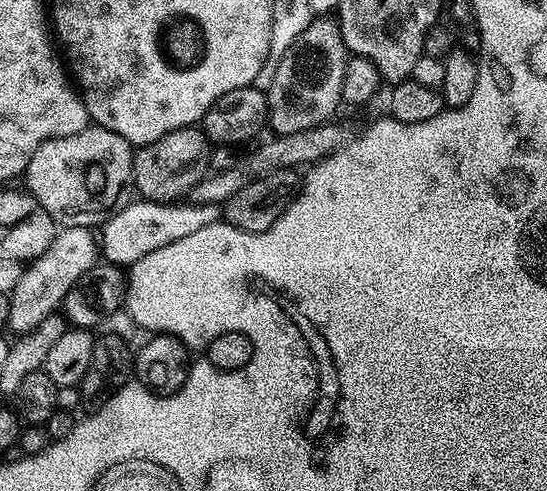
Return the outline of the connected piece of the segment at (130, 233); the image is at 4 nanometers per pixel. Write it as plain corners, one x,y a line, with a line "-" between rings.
136,199
103,222
98,239
101,256
105,262
119,267
134,265
151,251
166,247
177,239
184,239
204,226
217,224
222,209
216,204
202,204
194,201
157,202

